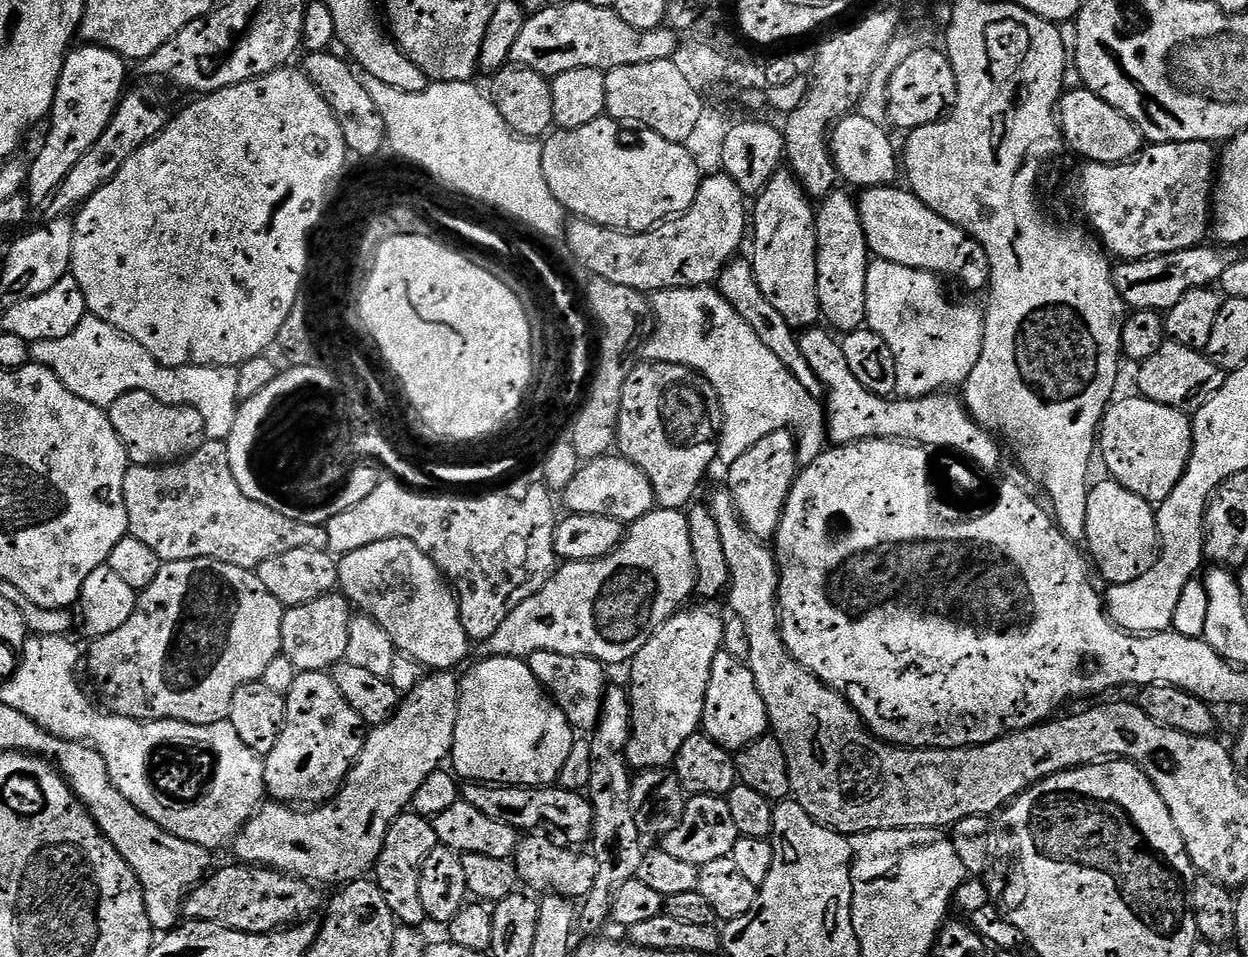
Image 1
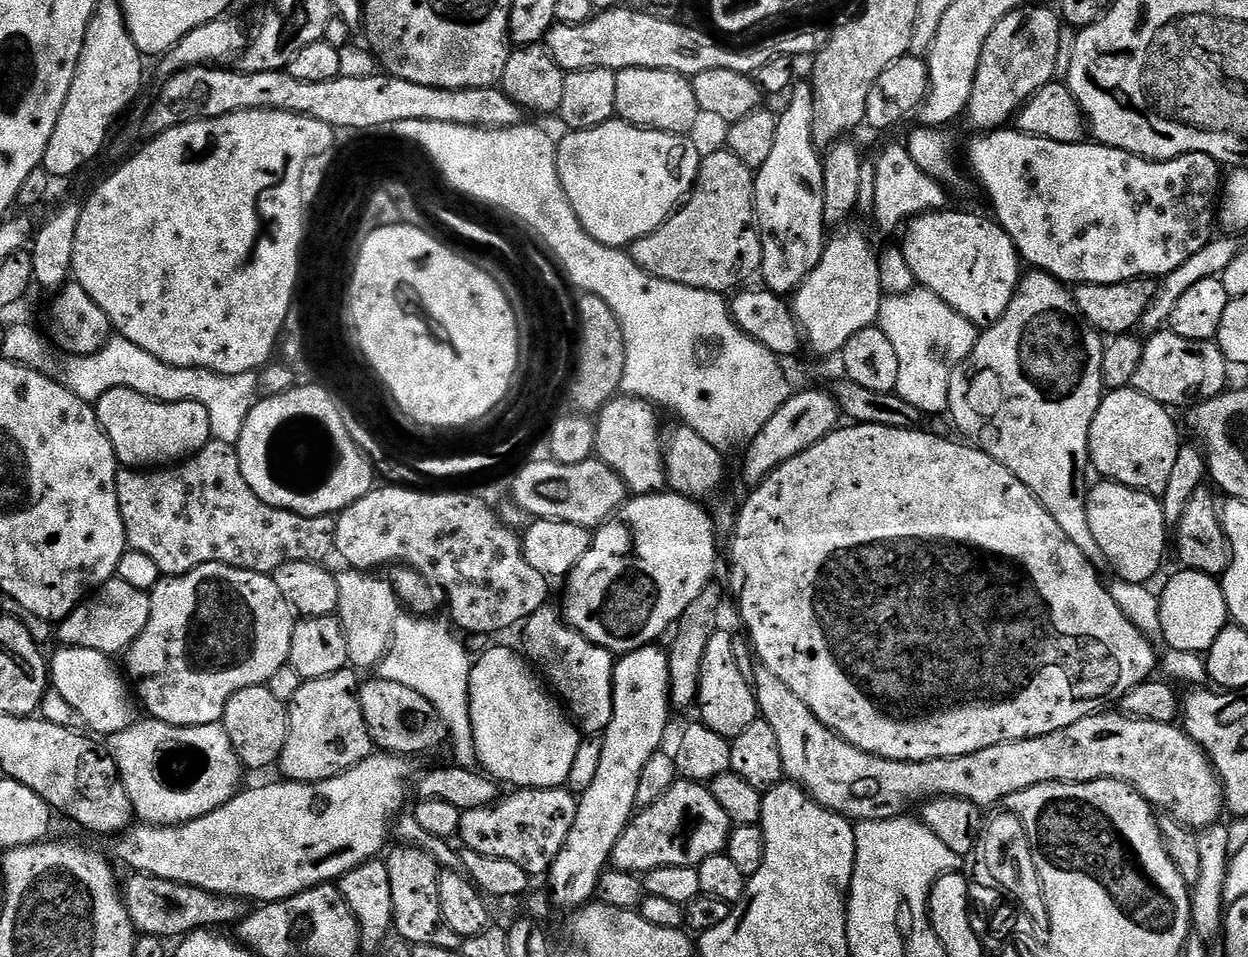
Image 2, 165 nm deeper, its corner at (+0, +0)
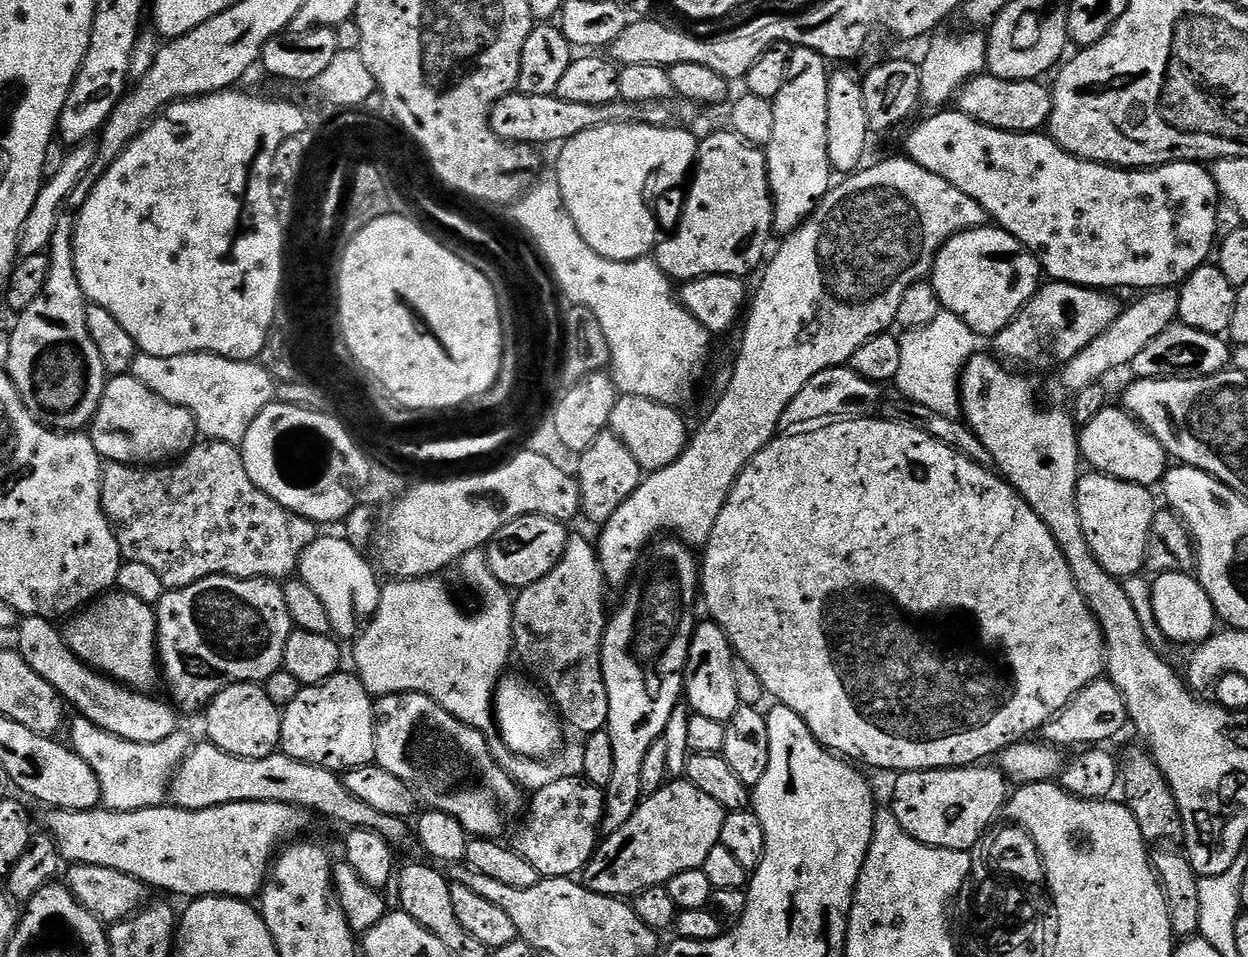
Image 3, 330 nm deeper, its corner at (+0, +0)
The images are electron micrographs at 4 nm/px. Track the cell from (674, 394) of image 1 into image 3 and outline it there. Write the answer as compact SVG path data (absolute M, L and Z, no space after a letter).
M605 430L585 452L579 453L580 465L574 468L574 475L580 486L580 507L583 519L588 519L595 526L602 526L638 490L642 479L642 470L634 459L634 454L611 430Z

